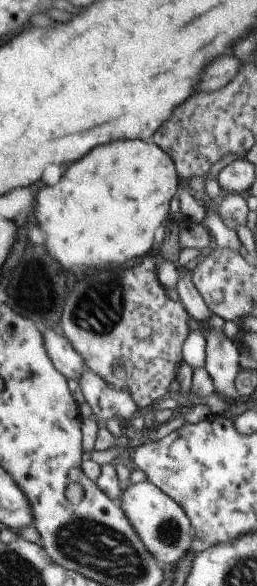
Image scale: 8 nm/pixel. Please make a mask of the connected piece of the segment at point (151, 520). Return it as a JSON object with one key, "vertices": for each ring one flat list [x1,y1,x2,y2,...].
{"vertices":[[149,481,140,482,123,491,121,508,130,520,146,549,160,564,176,563,184,559,194,541,193,527,184,510]]}

